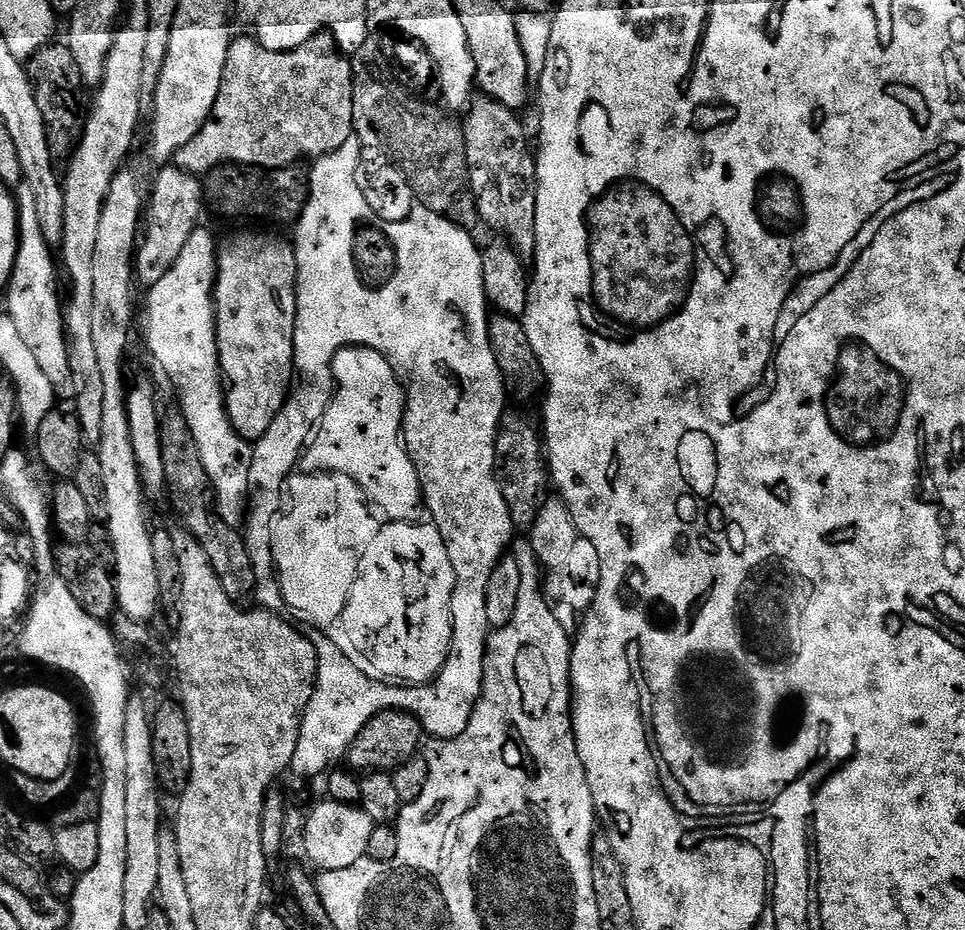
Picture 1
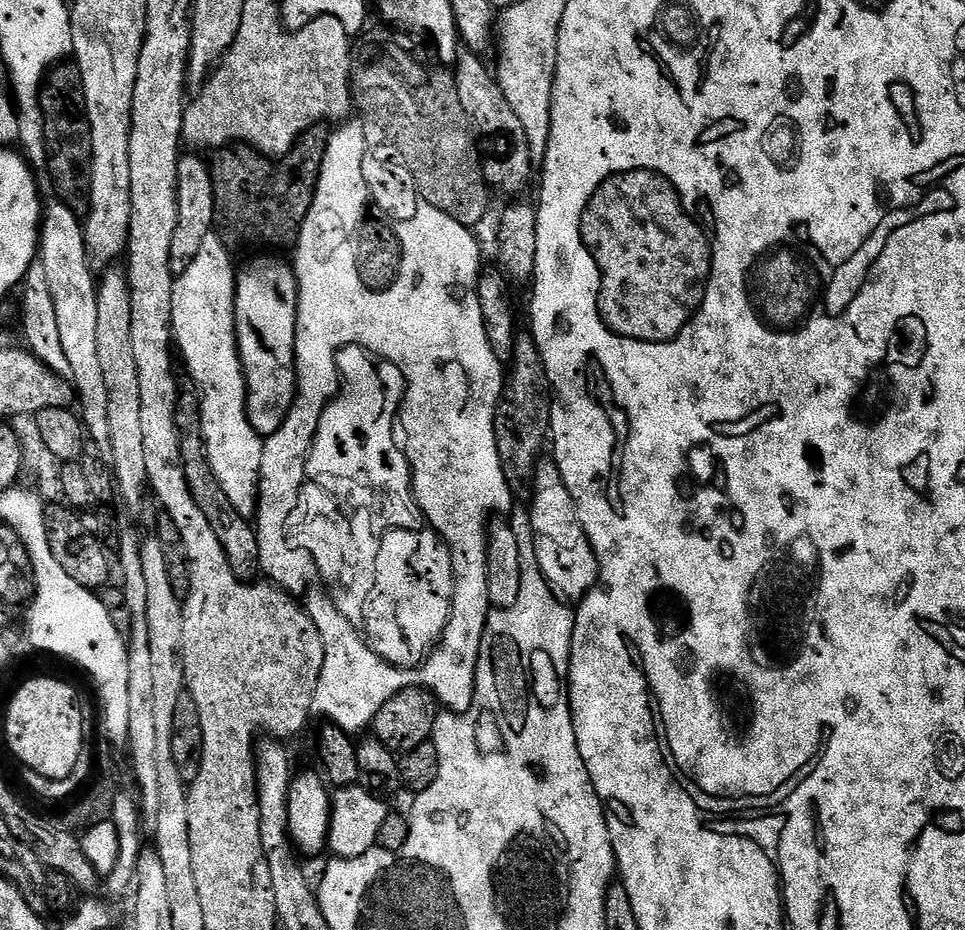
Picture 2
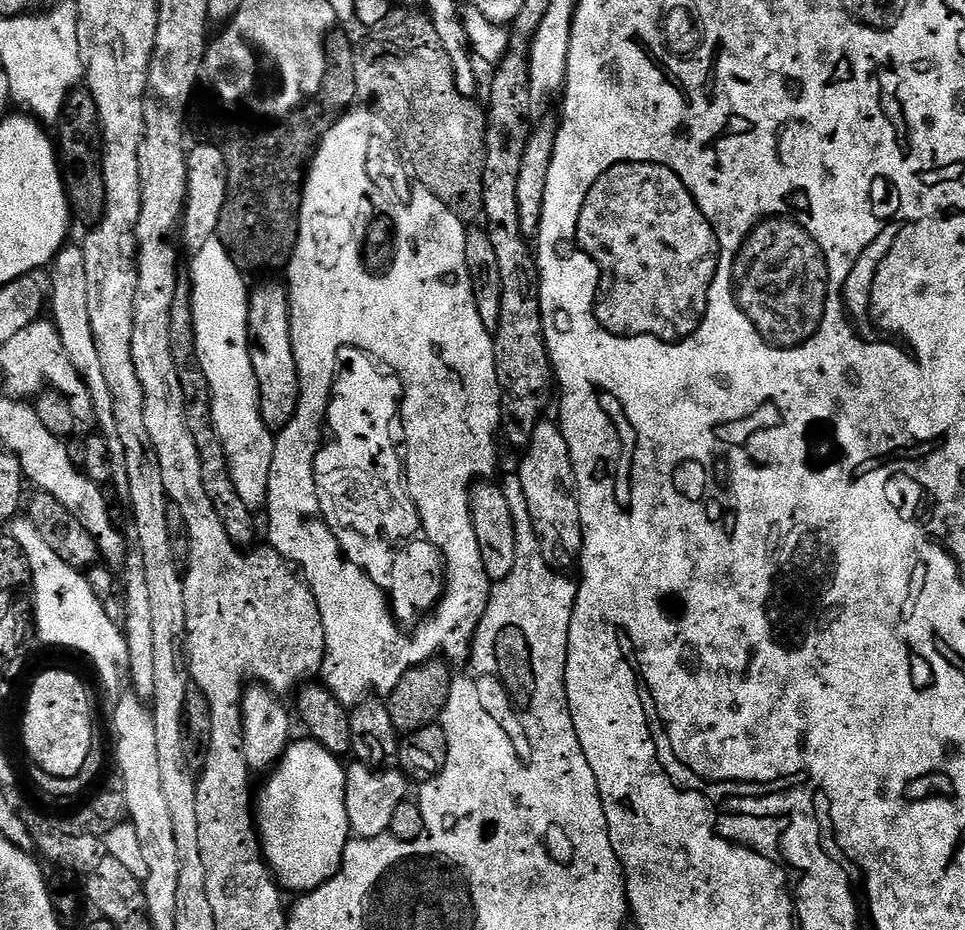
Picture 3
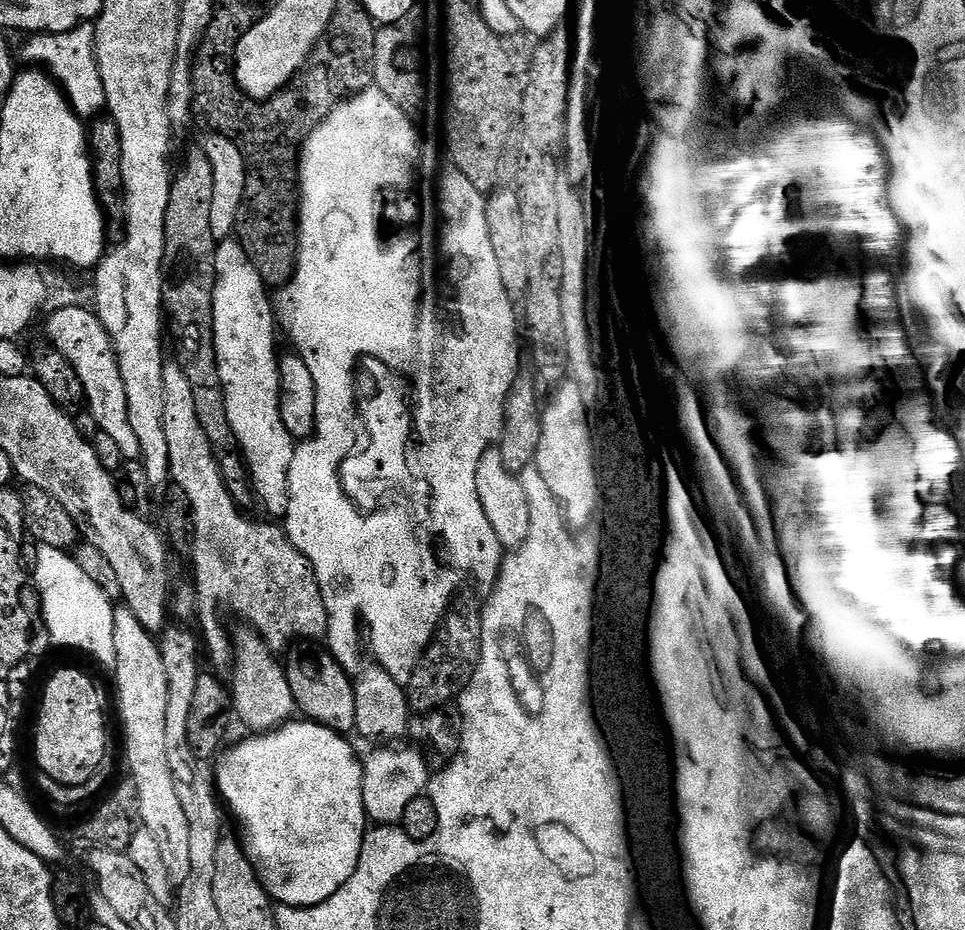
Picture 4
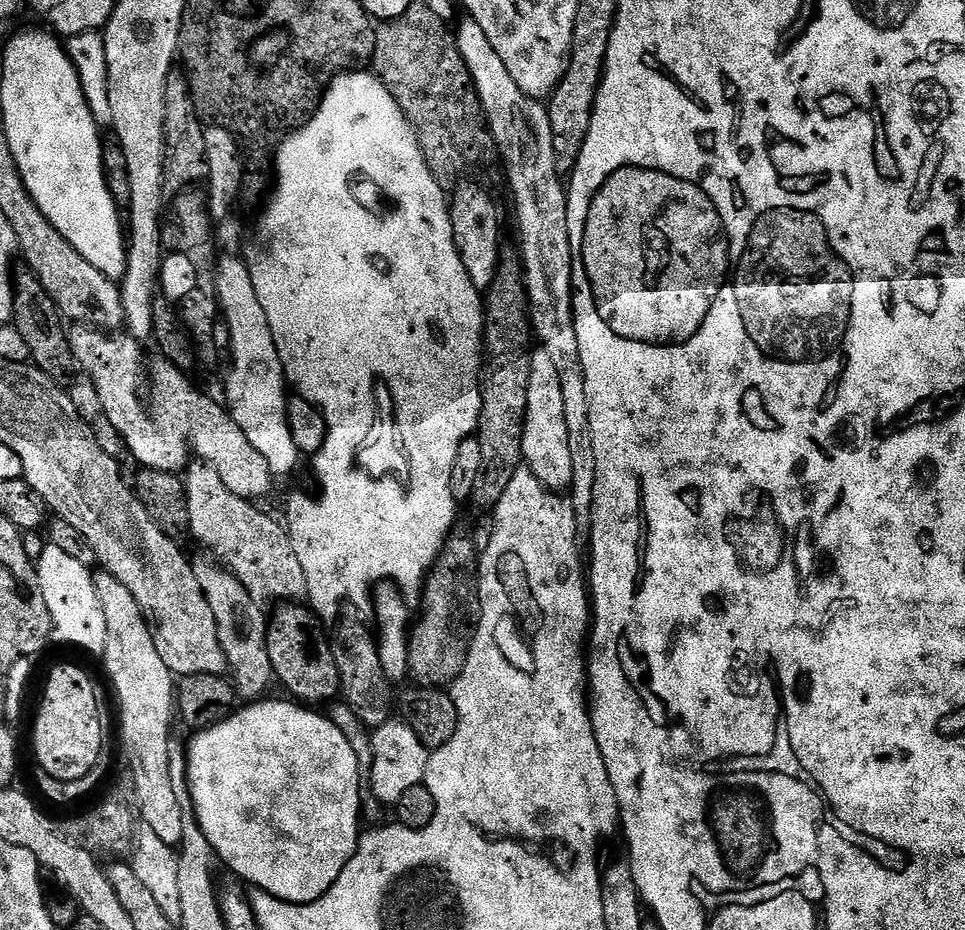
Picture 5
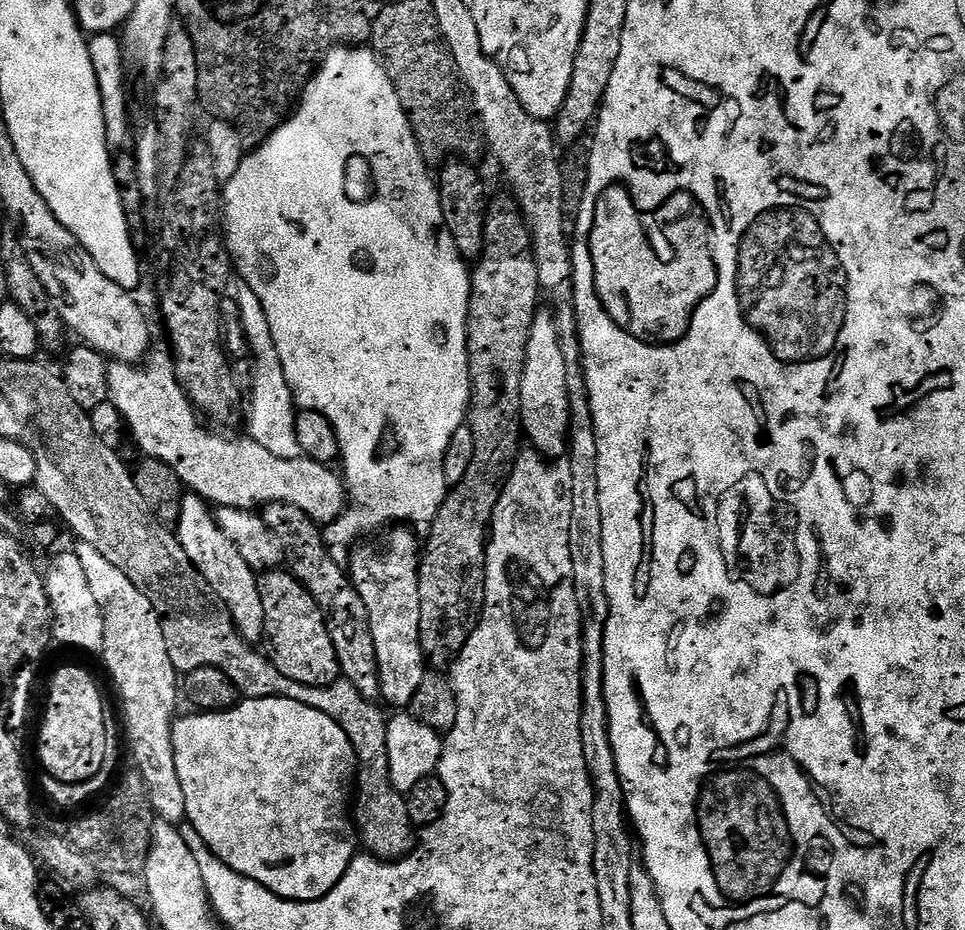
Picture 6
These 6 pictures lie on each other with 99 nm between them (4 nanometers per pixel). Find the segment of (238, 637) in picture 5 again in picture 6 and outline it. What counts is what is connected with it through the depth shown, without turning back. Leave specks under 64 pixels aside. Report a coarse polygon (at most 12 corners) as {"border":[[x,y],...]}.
{"border":[[195,494],[179,505],[180,551],[241,636],[264,636],[257,573]]}

